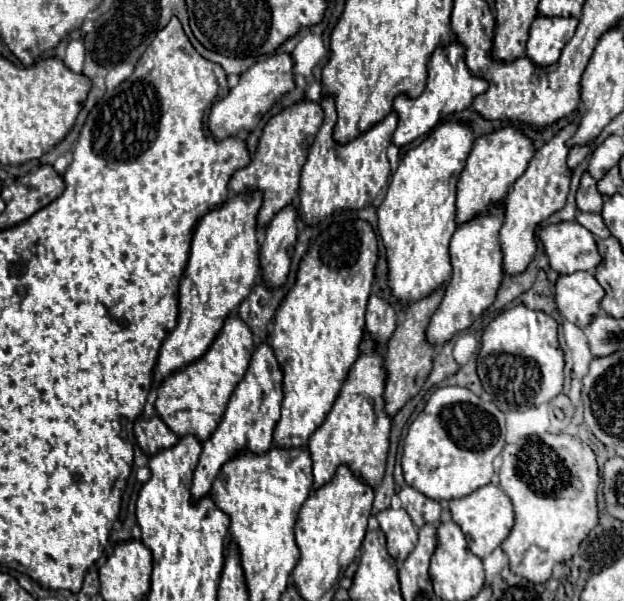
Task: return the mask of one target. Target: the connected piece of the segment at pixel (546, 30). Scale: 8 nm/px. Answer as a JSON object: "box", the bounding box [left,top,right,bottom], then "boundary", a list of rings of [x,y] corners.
{"box":[526,16,578,66],"boundary":[[[536,16],[530,26],[530,38],[526,46],[526,56],[536,66],[550,66],[560,58],[564,44],[574,36],[578,18],[560,16]]]}

